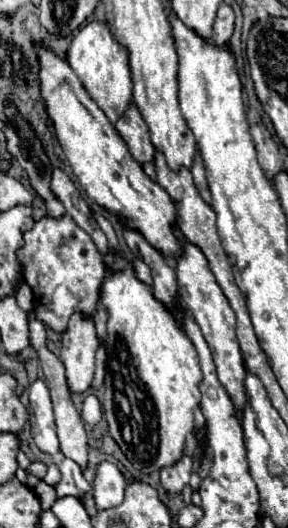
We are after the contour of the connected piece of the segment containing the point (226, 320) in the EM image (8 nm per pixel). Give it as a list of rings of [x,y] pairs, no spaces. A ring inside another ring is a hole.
[[[185,245],[183,255],[177,259],[175,273],[177,273],[181,303],[191,313],[195,323],[201,327],[201,333],[211,349],[211,355],[213,355],[213,361],[217,367],[217,377],[235,405],[235,417],[241,417],[245,401],[247,401],[247,397],[245,397],[245,375],[247,373],[245,373],[241,349],[239,349],[239,343],[235,337],[235,313],[233,313],[227,297],[223,297],[223,291],[219,289],[215,275],[211,273],[209,263],[199,247]]]

